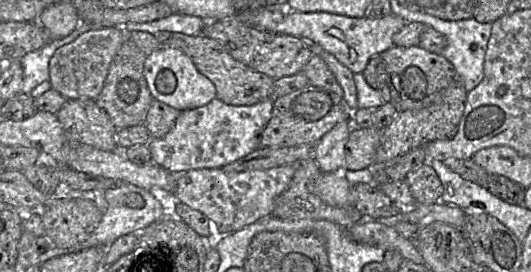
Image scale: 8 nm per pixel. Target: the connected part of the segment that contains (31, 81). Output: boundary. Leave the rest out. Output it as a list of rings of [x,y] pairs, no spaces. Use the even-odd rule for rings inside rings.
[[[82,18],[80,25],[67,37],[51,39],[43,48],[30,52],[20,59],[23,68],[22,93],[30,94],[34,88],[44,81],[49,81],[49,64],[55,52],[62,46],[74,41],[80,34],[86,32]]]

